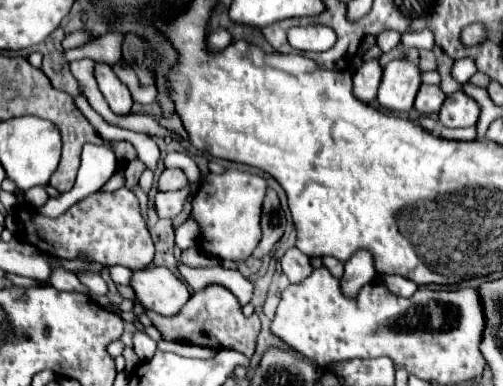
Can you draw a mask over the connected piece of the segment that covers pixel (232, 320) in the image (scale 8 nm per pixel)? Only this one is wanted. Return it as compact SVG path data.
M207 286L199 292L195 292L177 316L167 318L167 316L155 314L155 312L147 312L147 316L151 318L153 326L161 332L163 340L167 340L167 342L187 342L187 344L195 344L195 346L213 348L213 350L231 348L249 358L255 352L255 340L261 330L259 316L257 314L253 314L249 318L243 316L241 304L237 302L237 298L223 286Z

